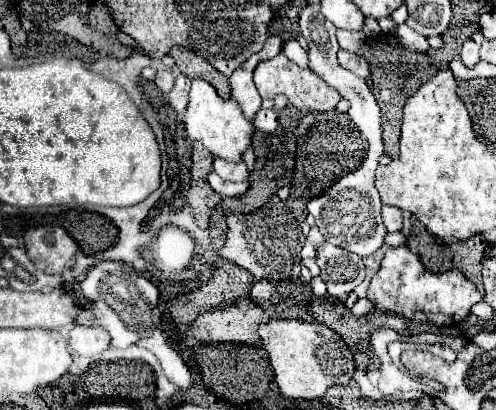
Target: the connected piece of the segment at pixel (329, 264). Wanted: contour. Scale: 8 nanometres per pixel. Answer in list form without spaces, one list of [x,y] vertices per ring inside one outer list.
[[[331,243],[317,249],[317,265],[321,267],[321,279],[325,281],[329,295],[337,299],[343,299],[365,279],[363,259]]]

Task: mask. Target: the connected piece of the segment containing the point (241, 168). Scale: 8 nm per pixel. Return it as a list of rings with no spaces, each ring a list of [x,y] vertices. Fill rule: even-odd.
[[[215,159],[213,171],[219,173],[227,181],[247,181],[247,177],[249,177],[245,163],[229,163],[225,159]]]

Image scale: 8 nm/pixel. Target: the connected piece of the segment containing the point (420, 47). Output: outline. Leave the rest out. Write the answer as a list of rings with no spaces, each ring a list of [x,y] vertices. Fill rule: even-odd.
[[[399,25],[397,29],[397,39],[409,49],[409,51],[417,51],[417,53],[425,53],[429,49],[427,37],[415,33],[413,29],[409,29],[407,25]]]

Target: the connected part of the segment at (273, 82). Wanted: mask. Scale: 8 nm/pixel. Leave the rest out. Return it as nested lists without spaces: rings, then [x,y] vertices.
[[[279,53],[277,57],[273,59],[267,59],[267,61],[261,61],[255,69],[255,85],[257,85],[257,91],[261,97],[267,97],[267,99],[273,99],[275,95],[289,95],[289,103],[297,109],[311,109],[311,111],[319,111],[319,113],[325,113],[329,109],[335,109],[335,105],[339,103],[339,91],[331,89],[327,83],[319,81],[311,71],[307,69],[301,69],[297,63],[289,61],[283,53]]]

